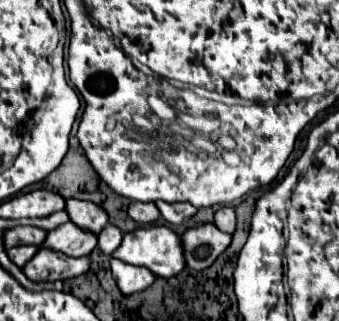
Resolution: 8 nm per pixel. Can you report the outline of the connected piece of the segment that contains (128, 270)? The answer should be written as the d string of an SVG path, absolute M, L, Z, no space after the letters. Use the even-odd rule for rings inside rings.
M111 259L111 273L123 295L145 291L155 281L155 275L151 275L147 269L127 265L127 263L115 261L115 259Z

